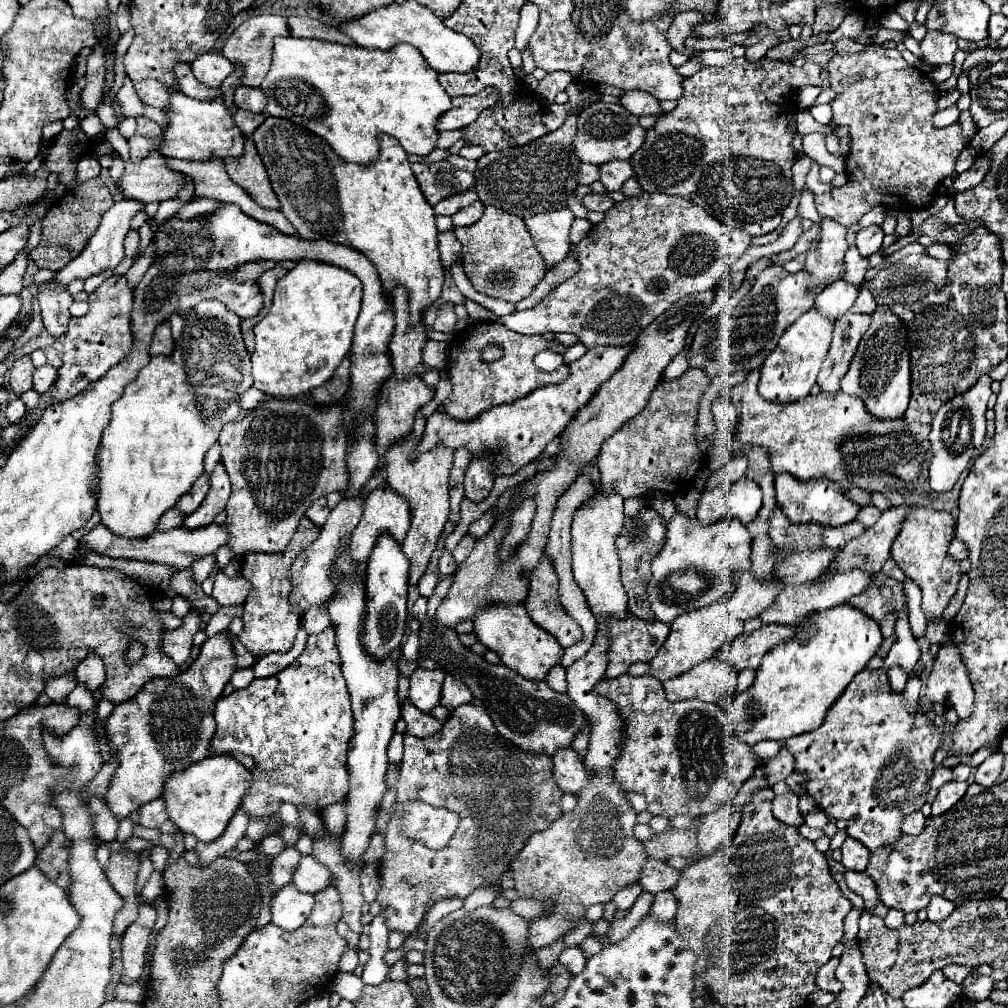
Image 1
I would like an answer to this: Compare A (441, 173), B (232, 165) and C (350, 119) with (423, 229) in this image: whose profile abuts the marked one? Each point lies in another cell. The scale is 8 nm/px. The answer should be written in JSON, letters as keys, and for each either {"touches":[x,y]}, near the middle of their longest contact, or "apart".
{"A":{"touches":[419,187]},"B":{"touches":[266,172]},"C":{"touches":[349,161]}}

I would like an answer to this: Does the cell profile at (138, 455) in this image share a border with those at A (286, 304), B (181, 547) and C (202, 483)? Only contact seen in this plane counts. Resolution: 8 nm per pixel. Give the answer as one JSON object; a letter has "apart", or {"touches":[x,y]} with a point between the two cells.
{"A":{"touches":[250,369]},"B":{"touches":[126,537]},"C":{"touches":[189,489]}}

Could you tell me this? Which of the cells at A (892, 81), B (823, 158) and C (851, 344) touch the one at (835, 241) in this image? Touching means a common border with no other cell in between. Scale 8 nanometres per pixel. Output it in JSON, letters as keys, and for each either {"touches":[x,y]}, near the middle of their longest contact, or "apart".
{"A":{"touches":[834,221]},"B":"apart","C":"apart"}

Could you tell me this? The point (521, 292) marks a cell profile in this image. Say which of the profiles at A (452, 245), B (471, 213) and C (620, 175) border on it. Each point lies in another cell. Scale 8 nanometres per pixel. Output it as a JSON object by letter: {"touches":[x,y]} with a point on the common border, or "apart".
{"A":{"touches":[459,244]},"B":{"touches":[474,222]},"C":"apart"}

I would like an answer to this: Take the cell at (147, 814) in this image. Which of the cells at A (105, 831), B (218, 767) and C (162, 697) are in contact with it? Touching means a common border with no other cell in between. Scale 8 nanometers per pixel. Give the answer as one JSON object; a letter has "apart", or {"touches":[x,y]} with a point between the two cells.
{"A":"apart","B":{"touches":[165,806]},"C":{"touches":[148,801]}}

